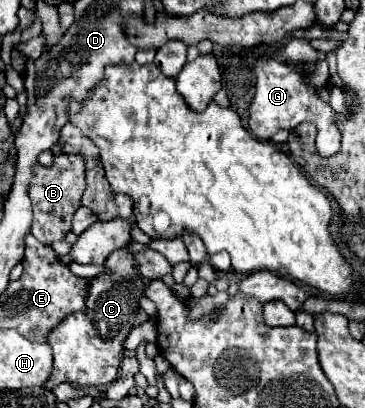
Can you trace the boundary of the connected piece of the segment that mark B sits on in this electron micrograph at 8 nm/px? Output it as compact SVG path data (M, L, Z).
M62 153L54 157L52 167L42 167L40 163L34 169L34 177L28 183L28 195L32 201L32 227L30 233L40 241L52 245L54 241L62 241L66 233L72 229L72 215L80 207L80 197L84 193L84 159L80 153Z

